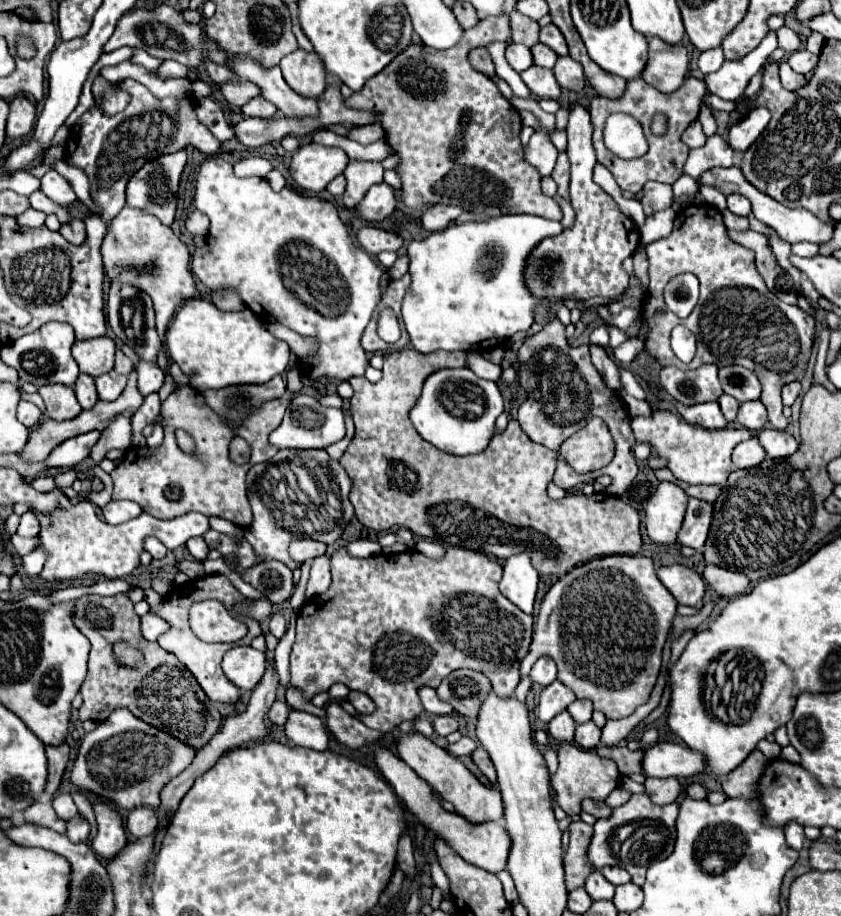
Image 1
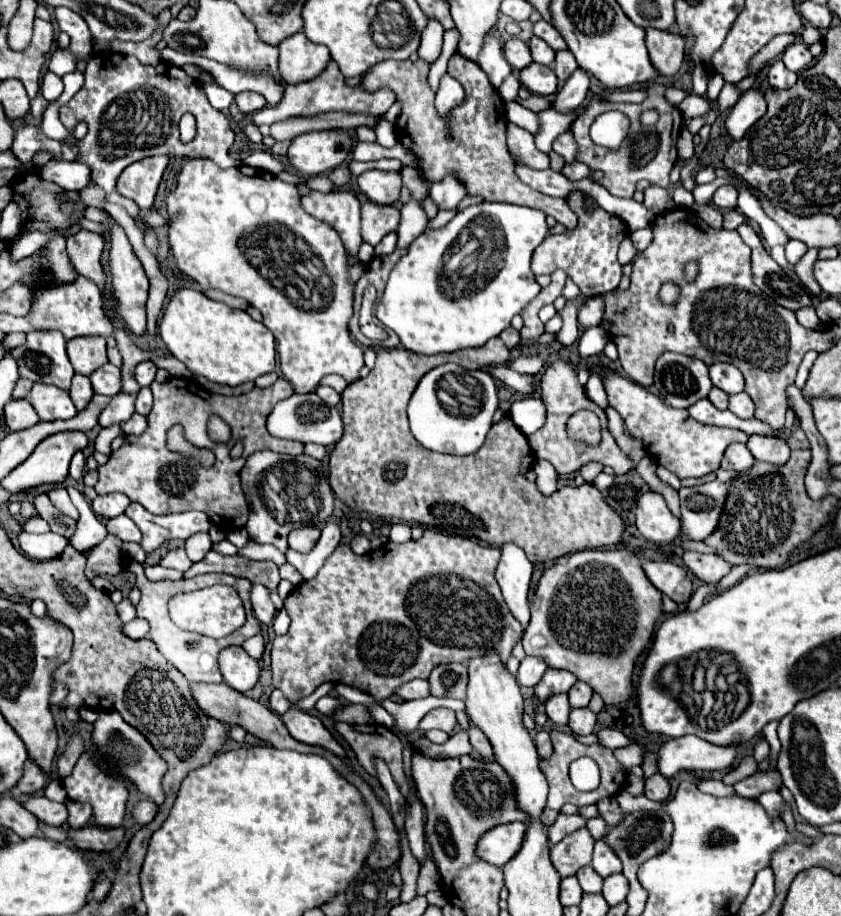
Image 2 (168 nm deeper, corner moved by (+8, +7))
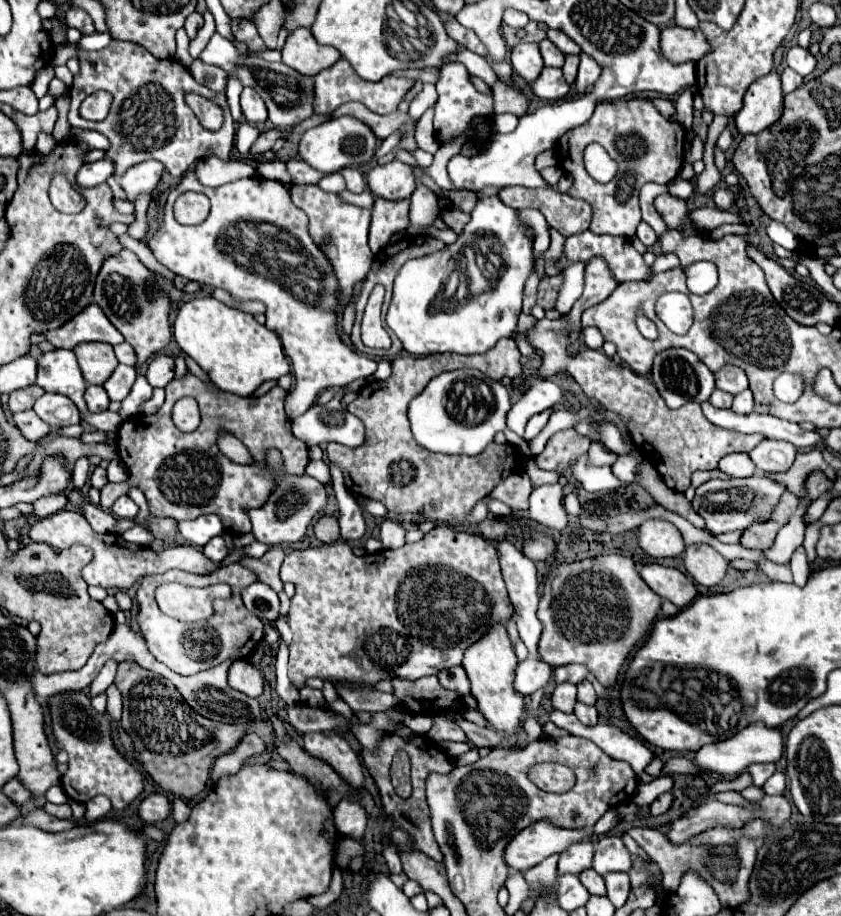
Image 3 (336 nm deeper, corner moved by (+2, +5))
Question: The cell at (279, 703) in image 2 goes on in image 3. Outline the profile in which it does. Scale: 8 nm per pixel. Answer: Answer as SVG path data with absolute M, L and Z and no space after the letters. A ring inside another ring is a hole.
M281 647L277 651L277 661L275 661L275 669L277 669L277 695L287 703L299 703L299 689L289 681L287 677L287 659L289 659L289 651L285 647Z

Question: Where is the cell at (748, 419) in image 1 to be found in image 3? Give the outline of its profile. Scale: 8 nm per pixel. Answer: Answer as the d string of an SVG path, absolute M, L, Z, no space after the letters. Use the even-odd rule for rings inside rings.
M745 389L743 393L735 395L731 409L733 409L735 413L739 413L739 415L751 413L751 411L753 411L753 393L751 393L751 389Z

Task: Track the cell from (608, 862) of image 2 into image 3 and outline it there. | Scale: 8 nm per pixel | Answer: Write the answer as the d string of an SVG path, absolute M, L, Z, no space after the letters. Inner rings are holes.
M605 835L595 841L595 857L593 869L599 875L607 875L611 871L629 871L631 869L631 855L617 835Z

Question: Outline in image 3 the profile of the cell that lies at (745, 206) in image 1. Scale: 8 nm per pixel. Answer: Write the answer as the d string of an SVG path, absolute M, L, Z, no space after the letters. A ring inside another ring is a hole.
M717 187L713 191L713 201L715 201L715 205L719 209L729 209L733 205L733 201L735 201L735 195L733 195L733 191L729 187Z

